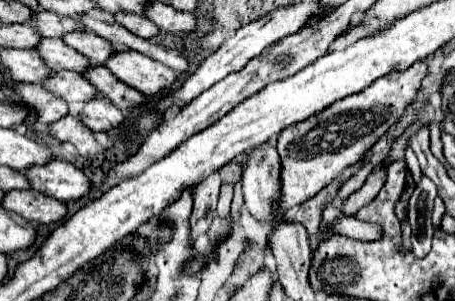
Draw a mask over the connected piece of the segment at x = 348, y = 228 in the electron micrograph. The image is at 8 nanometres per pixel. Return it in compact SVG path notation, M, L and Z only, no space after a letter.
M327 203L321 209L321 217L323 217L323 223L328 224L331 233L339 233L353 239L361 239L361 241L379 239L379 227L357 221L354 216L343 215L335 203Z

